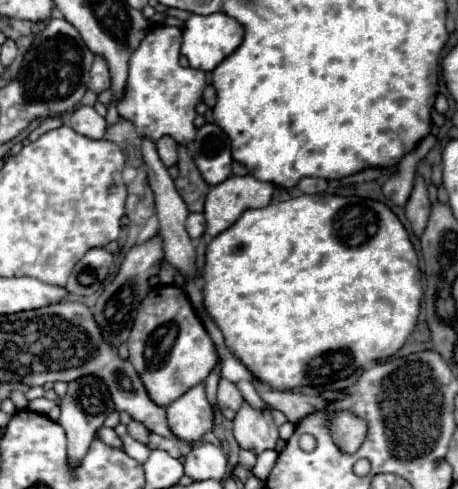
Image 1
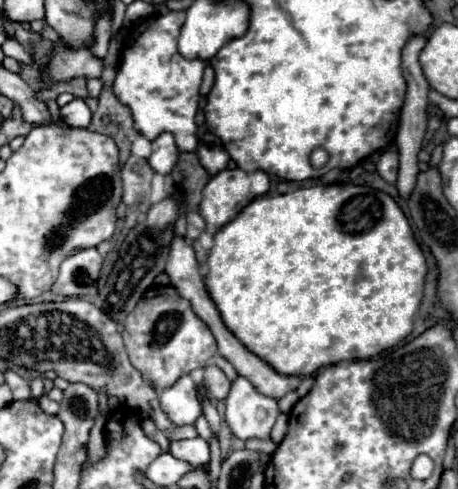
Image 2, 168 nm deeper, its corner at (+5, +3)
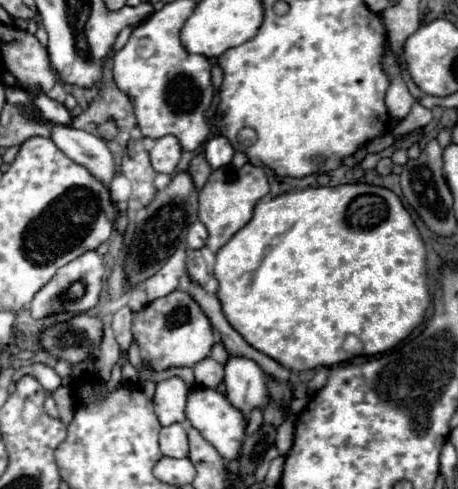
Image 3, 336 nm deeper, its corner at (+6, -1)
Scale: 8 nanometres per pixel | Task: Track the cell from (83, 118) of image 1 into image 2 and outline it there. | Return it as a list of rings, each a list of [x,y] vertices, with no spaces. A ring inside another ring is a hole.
[[[77,98],[61,106],[59,114],[61,114],[61,120],[71,128],[87,128],[87,124],[91,124],[91,110],[83,100],[77,100]]]

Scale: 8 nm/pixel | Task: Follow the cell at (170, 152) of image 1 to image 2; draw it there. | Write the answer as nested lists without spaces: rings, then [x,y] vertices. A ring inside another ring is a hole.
[[[163,132],[161,136],[153,140],[153,152],[149,156],[149,166],[157,174],[165,174],[165,176],[171,174],[177,158],[179,158],[179,148],[169,132]]]

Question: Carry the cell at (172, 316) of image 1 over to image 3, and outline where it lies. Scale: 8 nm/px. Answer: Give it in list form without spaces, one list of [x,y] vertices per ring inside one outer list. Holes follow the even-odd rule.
[[[174,290],[172,294],[150,302],[144,310],[134,312],[132,336],[140,348],[142,362],[154,372],[186,366],[192,368],[194,364],[208,358],[212,346],[216,344],[208,318],[190,298],[190,294],[182,290]]]

